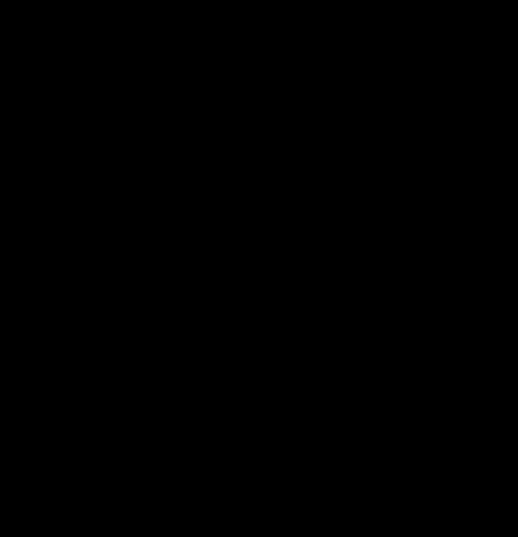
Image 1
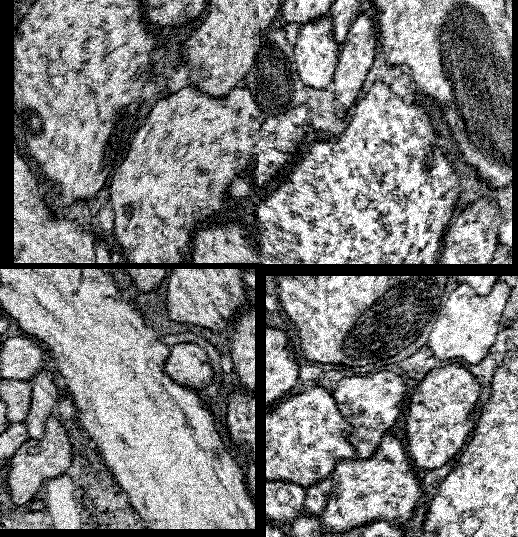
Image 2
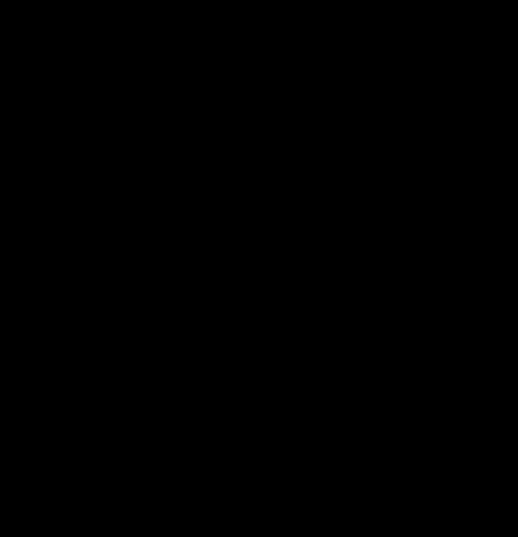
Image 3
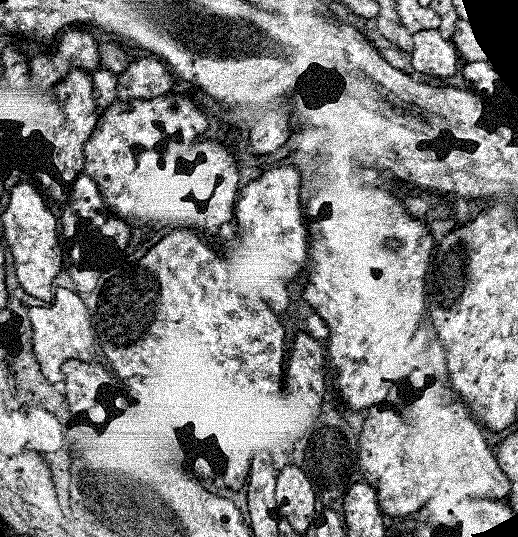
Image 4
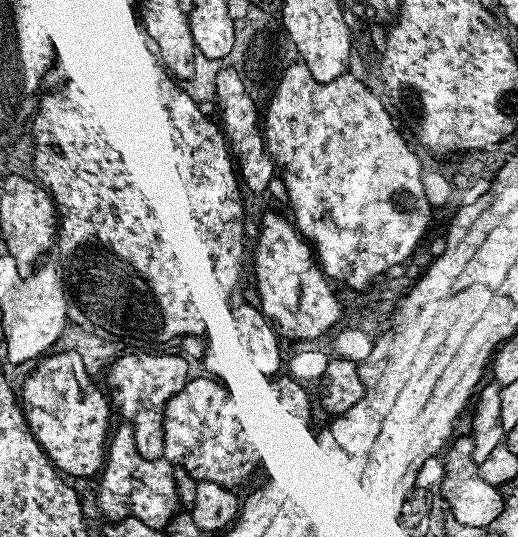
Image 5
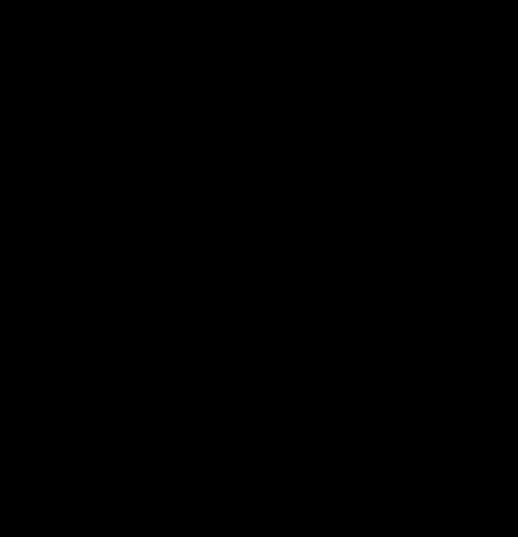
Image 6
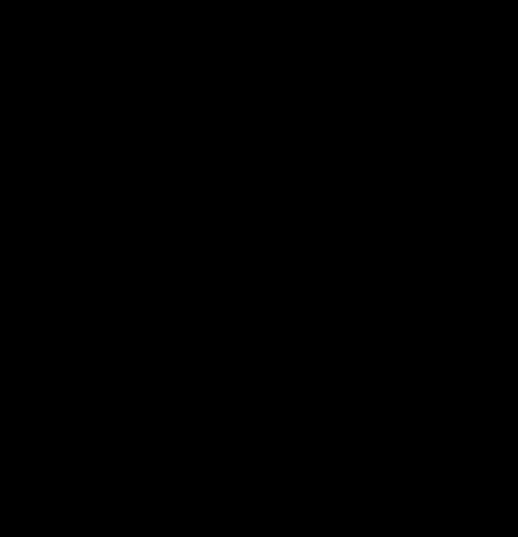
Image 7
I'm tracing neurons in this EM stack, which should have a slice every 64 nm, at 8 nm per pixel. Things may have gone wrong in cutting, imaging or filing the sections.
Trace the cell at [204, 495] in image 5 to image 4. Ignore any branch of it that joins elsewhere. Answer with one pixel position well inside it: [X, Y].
[146, 77]

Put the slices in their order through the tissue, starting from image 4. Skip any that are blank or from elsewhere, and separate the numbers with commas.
4, 2, 5

